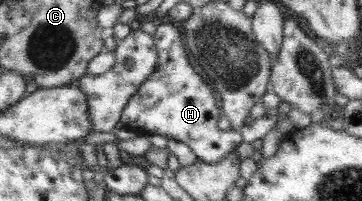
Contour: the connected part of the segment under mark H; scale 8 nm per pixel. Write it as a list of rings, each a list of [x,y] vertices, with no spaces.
[[[181,23],[159,24],[152,35],[159,53],[156,70],[141,85],[122,111],[122,123],[127,128],[145,134],[167,135],[185,143],[195,157],[205,163],[215,163],[242,141],[238,131],[217,129],[217,99],[209,84],[203,83],[191,64]]]

